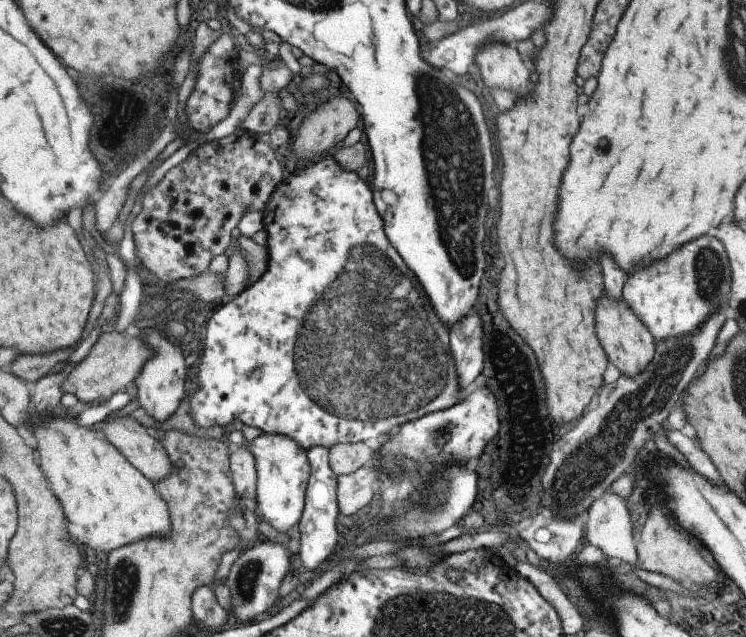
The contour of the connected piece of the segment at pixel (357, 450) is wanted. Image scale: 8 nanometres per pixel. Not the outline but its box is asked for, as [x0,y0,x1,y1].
[328,442,374,475]

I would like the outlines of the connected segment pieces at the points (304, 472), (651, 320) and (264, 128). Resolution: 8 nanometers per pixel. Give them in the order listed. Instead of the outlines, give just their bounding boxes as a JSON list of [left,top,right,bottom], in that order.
[[247,434,310,534],[621,233,730,342],[241,92,281,137]]

